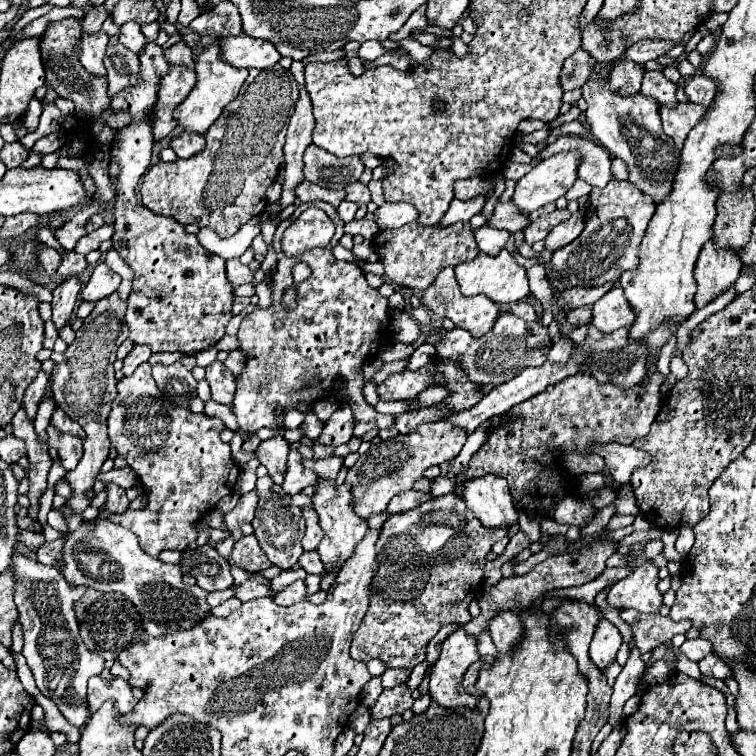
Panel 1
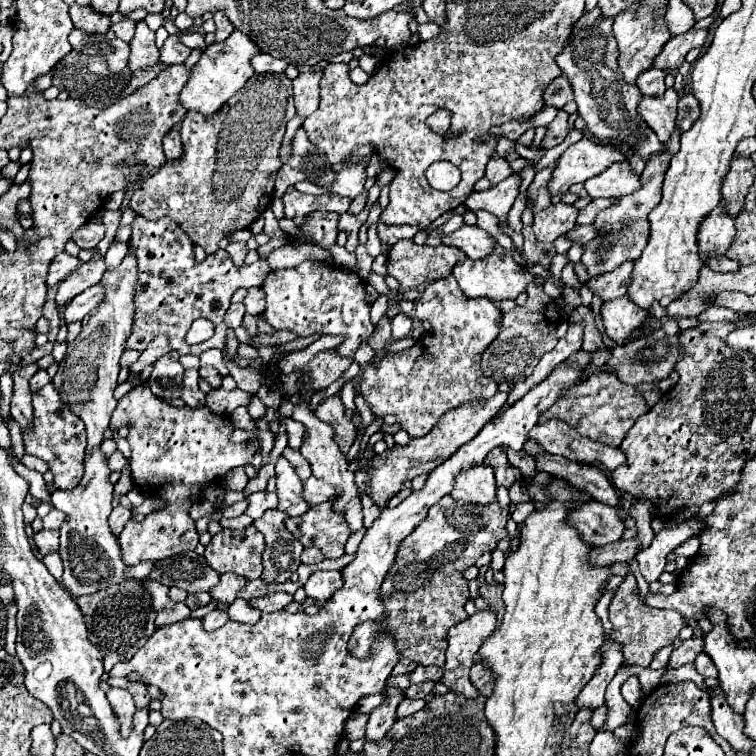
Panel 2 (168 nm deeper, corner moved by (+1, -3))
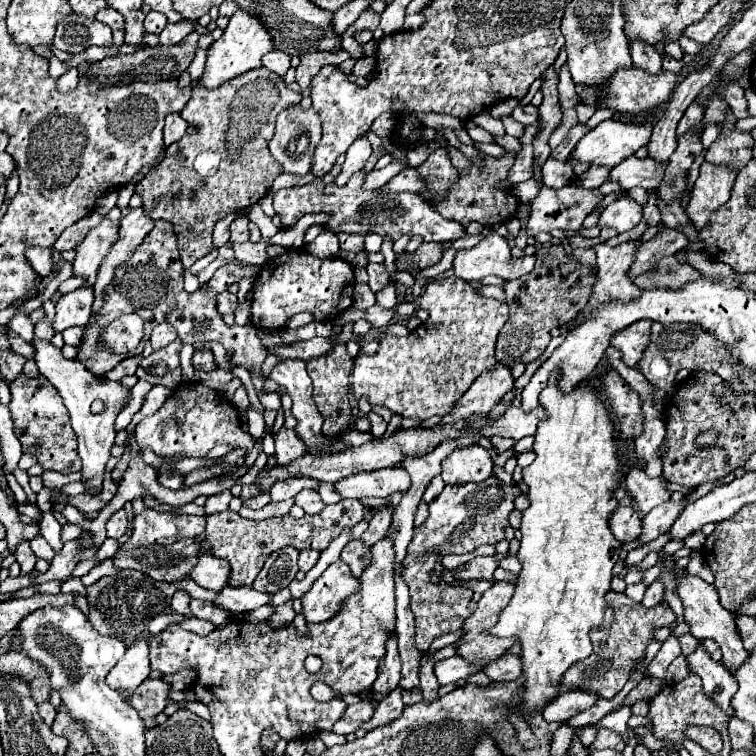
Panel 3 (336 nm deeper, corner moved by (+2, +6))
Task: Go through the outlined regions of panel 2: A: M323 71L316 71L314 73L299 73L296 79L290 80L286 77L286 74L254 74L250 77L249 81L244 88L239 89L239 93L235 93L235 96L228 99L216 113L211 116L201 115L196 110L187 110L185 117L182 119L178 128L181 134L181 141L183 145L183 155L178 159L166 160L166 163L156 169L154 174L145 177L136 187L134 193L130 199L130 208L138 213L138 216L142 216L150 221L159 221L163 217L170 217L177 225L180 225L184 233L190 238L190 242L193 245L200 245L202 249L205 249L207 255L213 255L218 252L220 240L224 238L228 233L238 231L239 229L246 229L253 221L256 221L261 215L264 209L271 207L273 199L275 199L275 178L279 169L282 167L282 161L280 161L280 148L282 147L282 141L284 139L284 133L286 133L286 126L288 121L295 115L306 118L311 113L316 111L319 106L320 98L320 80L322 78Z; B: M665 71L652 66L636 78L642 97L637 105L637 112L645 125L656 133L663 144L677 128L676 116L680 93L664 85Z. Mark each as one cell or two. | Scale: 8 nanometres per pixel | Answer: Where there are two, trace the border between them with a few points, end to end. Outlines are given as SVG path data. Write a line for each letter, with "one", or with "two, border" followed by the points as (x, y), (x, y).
A: two, border (292, 80), (293, 103), (297, 114)
B: two, border (667, 88), (660, 96), (643, 96)

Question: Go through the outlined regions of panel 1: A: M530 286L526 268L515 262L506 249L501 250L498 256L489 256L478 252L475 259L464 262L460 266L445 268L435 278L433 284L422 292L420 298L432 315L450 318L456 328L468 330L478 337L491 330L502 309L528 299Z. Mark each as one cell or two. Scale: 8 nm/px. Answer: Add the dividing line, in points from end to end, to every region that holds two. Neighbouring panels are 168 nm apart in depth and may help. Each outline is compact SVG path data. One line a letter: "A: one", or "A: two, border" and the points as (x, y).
A: two, border (454, 269), (456, 281), (462, 293), (467, 296), (485, 295), (502, 308)

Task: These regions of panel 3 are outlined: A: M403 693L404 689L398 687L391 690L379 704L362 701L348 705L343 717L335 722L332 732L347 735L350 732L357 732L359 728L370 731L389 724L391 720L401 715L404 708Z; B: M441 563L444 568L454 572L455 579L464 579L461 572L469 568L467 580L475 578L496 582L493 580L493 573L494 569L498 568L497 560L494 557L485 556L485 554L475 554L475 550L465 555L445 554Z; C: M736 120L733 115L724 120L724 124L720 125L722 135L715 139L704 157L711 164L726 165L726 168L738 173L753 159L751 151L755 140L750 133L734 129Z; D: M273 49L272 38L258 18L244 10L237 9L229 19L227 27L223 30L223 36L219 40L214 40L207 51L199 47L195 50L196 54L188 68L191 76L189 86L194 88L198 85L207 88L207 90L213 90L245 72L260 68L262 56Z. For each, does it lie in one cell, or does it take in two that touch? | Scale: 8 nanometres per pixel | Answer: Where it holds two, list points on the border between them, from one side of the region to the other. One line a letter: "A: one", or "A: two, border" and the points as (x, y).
A: two, border (375, 704), (370, 718), (361, 727)
B: two, border (484, 556), (476, 555), (453, 571)
C: one
D: two, border (206, 51), (204, 70), (196, 80), (198, 84)

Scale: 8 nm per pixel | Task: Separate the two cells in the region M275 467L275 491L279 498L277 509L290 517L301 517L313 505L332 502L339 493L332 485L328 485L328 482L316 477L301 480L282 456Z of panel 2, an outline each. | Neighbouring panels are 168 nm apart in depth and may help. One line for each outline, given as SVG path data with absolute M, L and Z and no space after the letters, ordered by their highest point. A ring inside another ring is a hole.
M282 456L277 460L276 492L279 498L277 509L290 517L301 517L311 509L303 497L303 480L293 472L292 466Z
M311 476L303 480L303 497L311 506L332 502L338 493L332 485L328 485L328 482L316 477Z

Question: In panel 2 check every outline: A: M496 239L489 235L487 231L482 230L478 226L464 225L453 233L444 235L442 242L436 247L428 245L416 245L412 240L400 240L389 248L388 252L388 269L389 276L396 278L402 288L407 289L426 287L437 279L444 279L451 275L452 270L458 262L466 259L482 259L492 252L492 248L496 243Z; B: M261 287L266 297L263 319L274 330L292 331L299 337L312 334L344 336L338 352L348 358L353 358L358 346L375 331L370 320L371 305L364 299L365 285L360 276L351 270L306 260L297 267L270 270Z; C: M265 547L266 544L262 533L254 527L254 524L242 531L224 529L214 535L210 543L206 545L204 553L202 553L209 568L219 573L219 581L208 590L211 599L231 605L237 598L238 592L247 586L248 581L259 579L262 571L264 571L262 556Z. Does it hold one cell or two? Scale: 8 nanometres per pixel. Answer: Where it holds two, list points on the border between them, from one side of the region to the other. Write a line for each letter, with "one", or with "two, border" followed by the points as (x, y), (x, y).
A: two, border (441, 244), (448, 244), (459, 248), (467, 258)
B: one
C: two, border (219, 574), (230, 571), (248, 580)

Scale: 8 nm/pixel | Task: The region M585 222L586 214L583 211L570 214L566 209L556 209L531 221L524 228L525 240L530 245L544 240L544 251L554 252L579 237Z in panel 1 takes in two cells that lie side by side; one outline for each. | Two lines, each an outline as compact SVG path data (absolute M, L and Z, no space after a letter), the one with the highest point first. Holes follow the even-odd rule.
M556 209L551 214L543 214L531 221L527 227L524 228L525 240L528 244L535 244L538 240L546 240L546 236L557 226L560 222L568 220L571 214L566 209Z
M577 211L571 214L568 220L560 222L546 236L544 251L554 252L561 247L567 246L573 242L574 238L579 237L585 226L586 214L583 211Z

